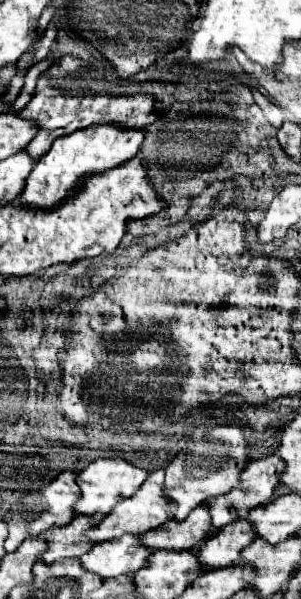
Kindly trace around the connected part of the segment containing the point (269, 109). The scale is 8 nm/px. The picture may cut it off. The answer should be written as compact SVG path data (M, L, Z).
M253 89L253 97L255 97L255 103L261 107L261 111L265 113L267 121L269 121L275 129L279 129L279 127L283 125L283 121L285 121L285 111L279 109L277 105L273 105L265 95L261 95L261 93L255 91L255 89Z

